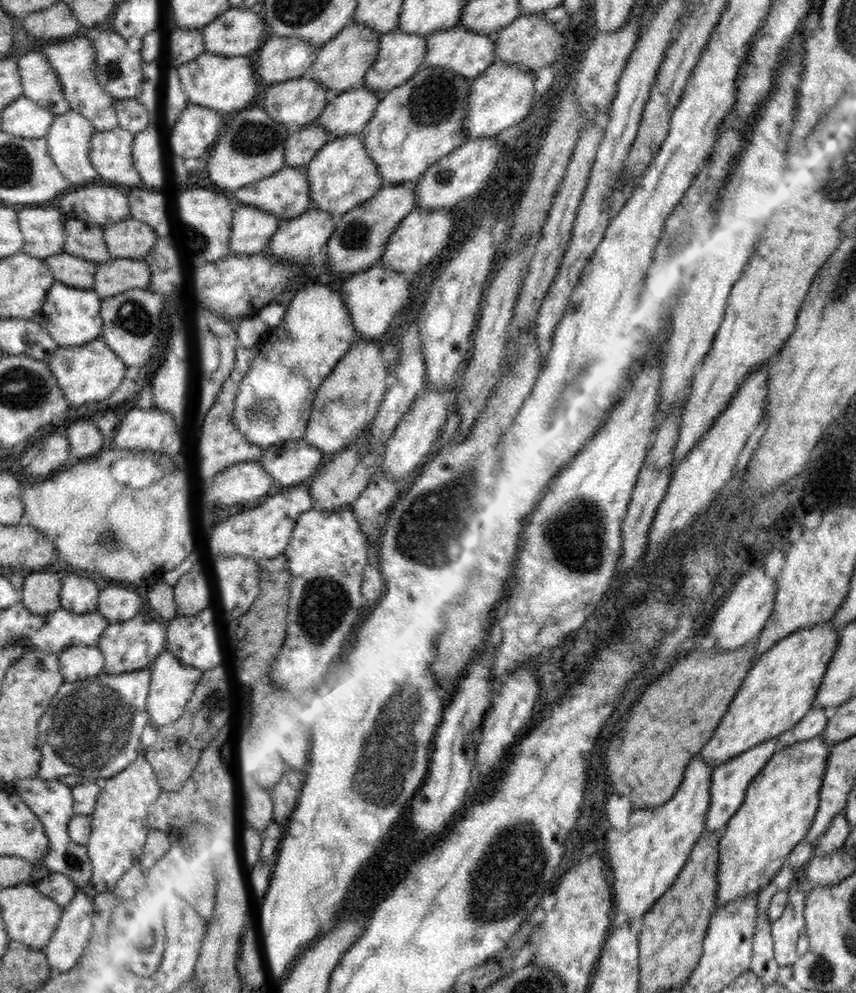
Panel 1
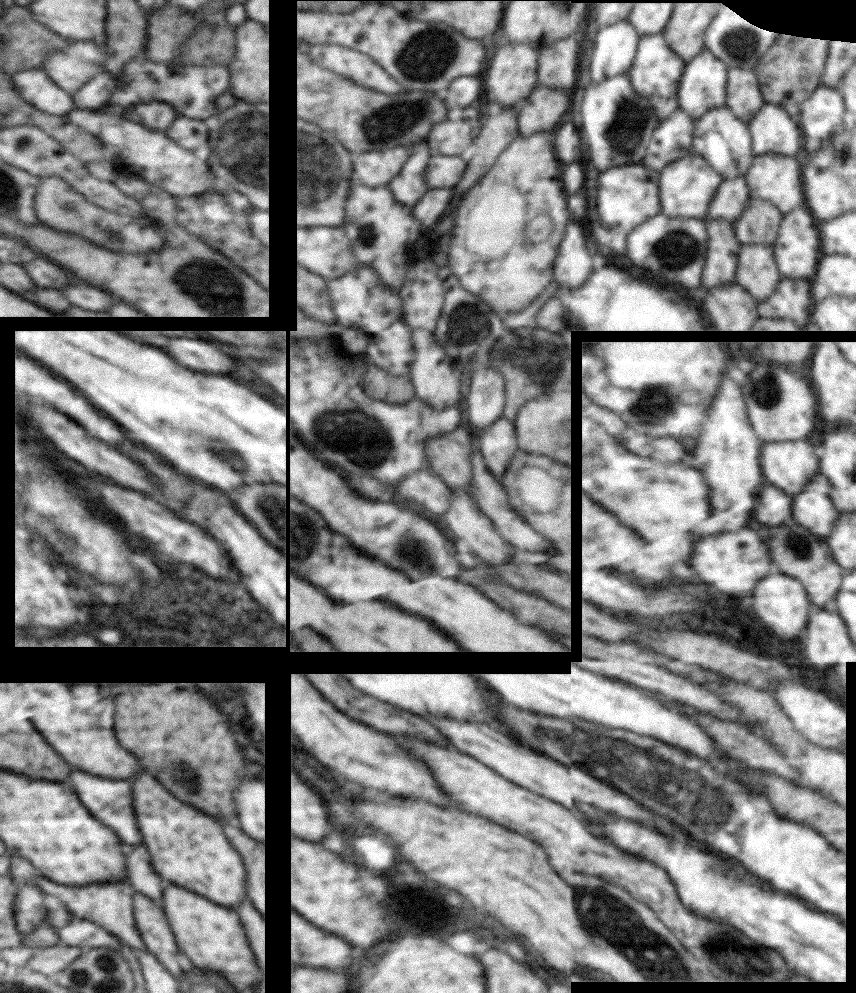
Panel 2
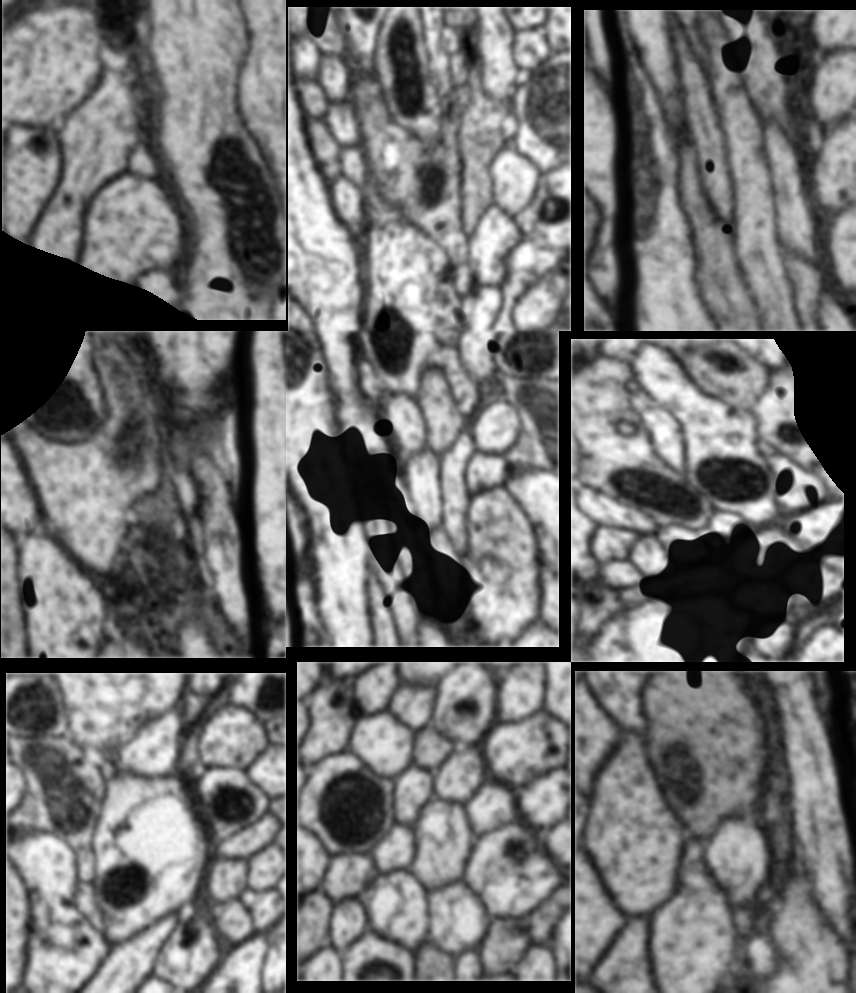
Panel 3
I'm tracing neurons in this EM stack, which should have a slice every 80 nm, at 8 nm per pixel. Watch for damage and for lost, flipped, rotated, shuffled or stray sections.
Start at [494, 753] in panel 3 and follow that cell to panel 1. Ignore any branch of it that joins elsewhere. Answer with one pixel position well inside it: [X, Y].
[225, 85]

